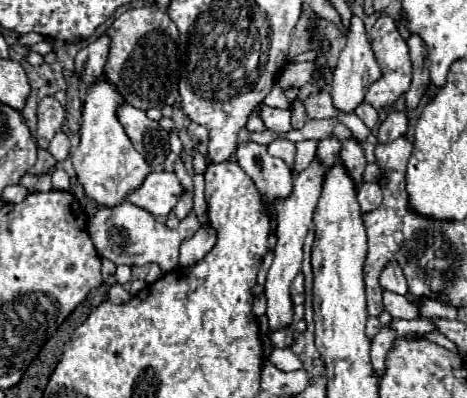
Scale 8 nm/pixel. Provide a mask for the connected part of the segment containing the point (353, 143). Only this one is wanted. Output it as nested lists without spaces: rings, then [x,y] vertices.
[[[343,140],[341,142],[341,152],[339,152],[339,156],[341,156],[341,162],[345,164],[345,168],[349,170],[349,176],[357,182],[357,184],[361,184],[361,174],[363,174],[363,170],[365,170],[365,156],[363,156],[363,148],[361,148],[361,144],[357,142],[357,140]]]

